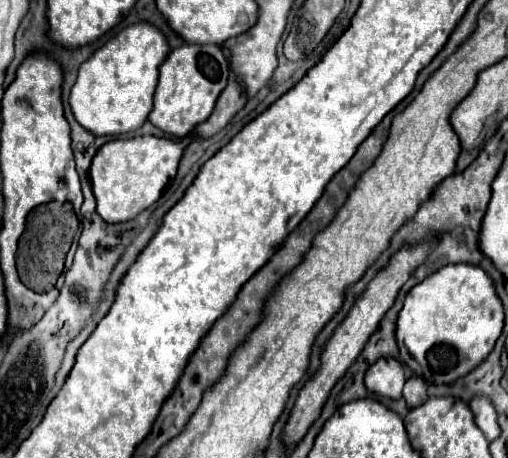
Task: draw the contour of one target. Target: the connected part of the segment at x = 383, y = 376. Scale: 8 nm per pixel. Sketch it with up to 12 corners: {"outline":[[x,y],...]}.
{"outline":[[379,359],[365,373],[365,387],[399,399],[405,383],[395,359]]}

